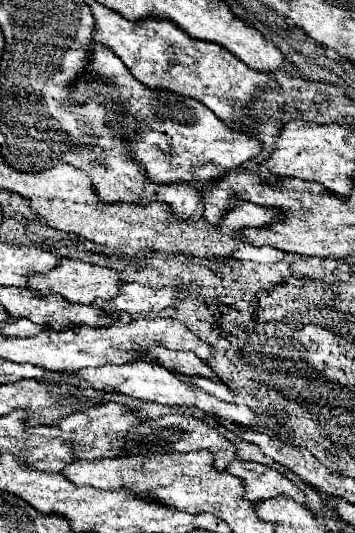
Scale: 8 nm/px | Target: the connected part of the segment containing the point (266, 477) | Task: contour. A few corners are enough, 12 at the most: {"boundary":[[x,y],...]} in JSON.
{"boundary":[[234,459],[226,471],[246,483],[250,501],[304,493],[266,465]]}

